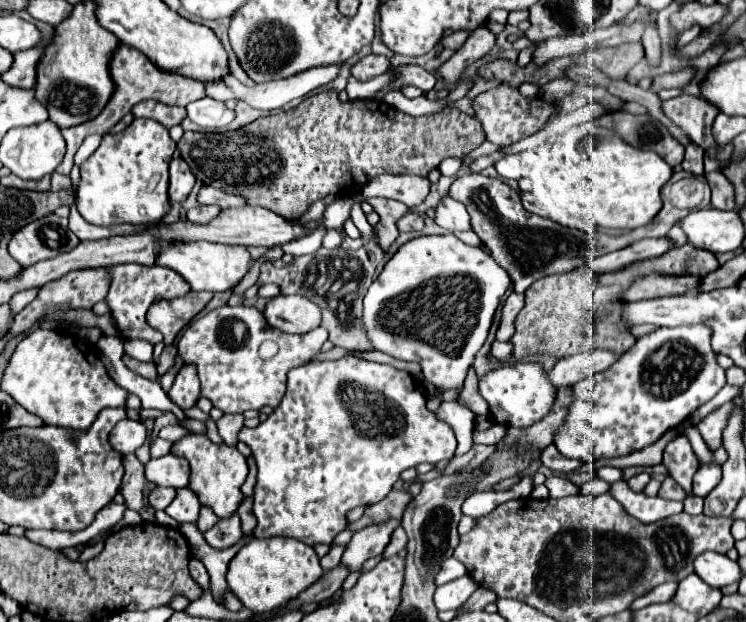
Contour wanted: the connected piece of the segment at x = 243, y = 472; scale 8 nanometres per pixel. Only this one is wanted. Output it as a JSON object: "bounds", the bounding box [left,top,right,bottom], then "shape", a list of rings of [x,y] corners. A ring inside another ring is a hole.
{"bounds":[171,434,249,518],"shape":[[[191,434],[191,436],[185,436],[183,440],[175,442],[171,452],[175,456],[187,458],[187,462],[191,466],[189,488],[199,496],[199,502],[203,506],[209,506],[217,514],[217,518],[229,518],[237,512],[239,504],[243,502],[241,486],[249,474],[249,468],[247,468],[245,456],[235,446],[227,446],[227,444],[217,446],[203,434]]]}

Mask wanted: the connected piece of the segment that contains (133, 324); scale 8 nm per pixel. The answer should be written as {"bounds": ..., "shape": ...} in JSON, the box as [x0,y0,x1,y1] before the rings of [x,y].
{"bounds":[107,264,191,344],"shape":[[[119,264],[119,266],[111,266],[107,268],[111,272],[111,288],[109,288],[109,294],[107,294],[107,304],[111,308],[111,314],[121,330],[121,336],[125,340],[135,340],[135,338],[141,338],[141,340],[147,340],[151,344],[157,344],[163,340],[163,336],[151,328],[145,320],[145,314],[149,310],[149,306],[157,300],[163,300],[163,298],[177,298],[177,296],[183,296],[187,294],[191,288],[187,286],[187,282],[177,274],[173,272],[171,268],[165,268],[165,266],[141,266],[141,264]]]}

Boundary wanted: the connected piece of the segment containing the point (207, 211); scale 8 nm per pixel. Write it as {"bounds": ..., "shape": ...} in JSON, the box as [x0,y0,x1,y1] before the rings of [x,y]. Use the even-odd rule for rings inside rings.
{"bounds":[187,206,219,224],"shape":[[[195,206],[187,212],[187,220],[195,224],[207,224],[207,220],[213,220],[219,214],[217,206]]]}

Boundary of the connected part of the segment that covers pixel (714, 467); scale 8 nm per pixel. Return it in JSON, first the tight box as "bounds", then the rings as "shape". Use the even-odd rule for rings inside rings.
{"bounds":[693,462,721,498],"shape":[[[715,462],[701,464],[693,478],[693,492],[695,492],[695,496],[705,498],[719,482],[721,482],[721,466]]]}

